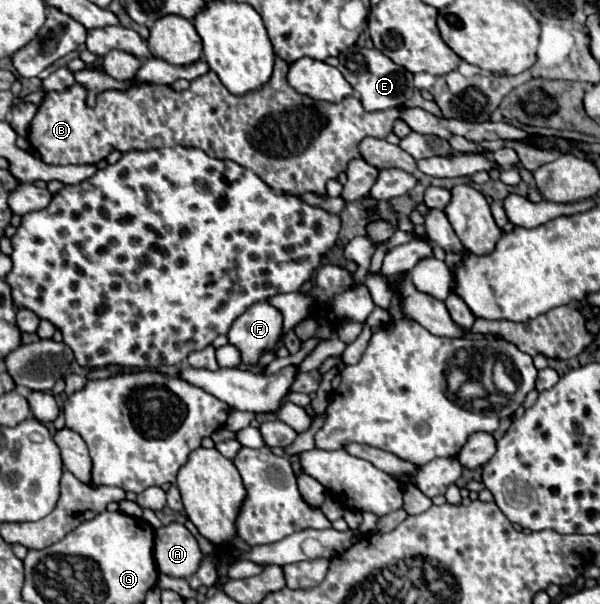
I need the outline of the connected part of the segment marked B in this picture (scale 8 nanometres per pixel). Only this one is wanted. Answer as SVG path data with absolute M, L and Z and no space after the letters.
M276 57L270 81L244 95L232 95L212 71L194 79L186 91L174 91L170 85L134 83L124 91L106 89L98 93L96 107L86 105L86 87L74 83L64 91L44 95L32 119L28 141L48 165L96 165L112 149L126 153L174 145L200 147L210 157L230 159L250 171L254 169L276 191L326 197L326 181L336 179L352 159L360 157L358 143L368 135L384 139L396 119L402 119L416 133L432 133L446 141L452 135L462 135L478 145L496 139L524 141L528 137L526 131L508 123L470 123L436 117L424 109L392 107L368 113L354 95L340 103L318 101L294 91L286 81L286 71L288 63Z

